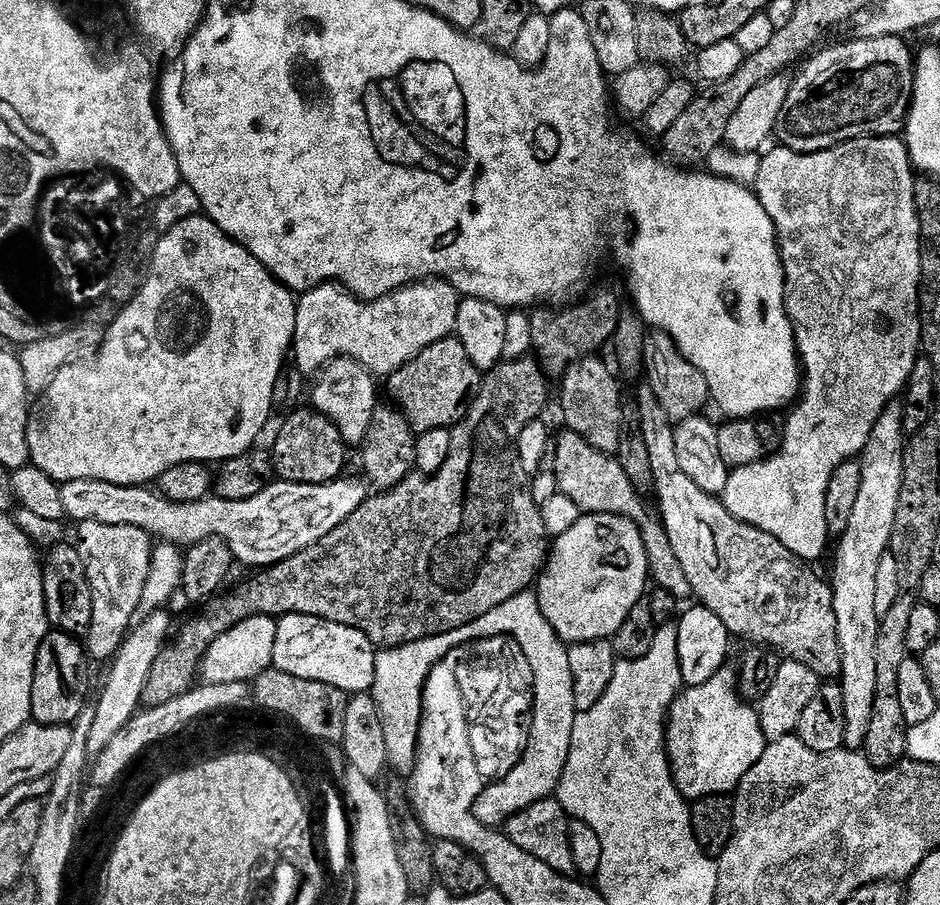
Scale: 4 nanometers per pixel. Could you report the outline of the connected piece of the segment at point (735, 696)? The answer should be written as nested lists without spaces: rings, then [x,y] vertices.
[[[726,666],[697,688],[685,687],[672,703],[668,711],[666,725],[668,741],[668,760],[672,764],[672,777],[684,799],[695,802],[707,796],[722,796],[735,793],[740,787],[742,778],[762,758],[770,741],[764,736],[764,727],[760,721],[759,711],[749,701],[743,699],[738,691],[738,672],[732,666]]]

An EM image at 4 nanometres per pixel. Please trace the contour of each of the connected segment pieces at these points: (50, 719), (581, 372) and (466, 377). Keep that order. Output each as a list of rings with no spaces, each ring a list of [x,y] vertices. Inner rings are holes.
[[[49,631],[38,650],[32,687],[32,720],[46,726],[73,725],[89,703],[88,664],[90,657],[79,639],[65,632]]]
[[[600,358],[580,360],[564,374],[564,389],[560,392],[560,408],[564,411],[565,422],[568,423],[565,424],[567,431],[586,438],[590,446],[609,454],[616,454],[619,450],[620,423],[623,418],[621,381],[614,372],[613,376]]]
[[[455,335],[448,336],[442,342],[434,342],[418,358],[387,377],[391,403],[408,420],[414,433],[429,432],[439,428],[453,429],[472,408],[480,392],[482,373],[466,354],[462,342]]]

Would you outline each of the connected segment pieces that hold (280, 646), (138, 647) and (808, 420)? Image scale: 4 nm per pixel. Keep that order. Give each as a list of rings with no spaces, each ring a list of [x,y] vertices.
[[[282,616],[276,620],[276,637],[274,638],[274,654],[272,667],[286,674],[294,674],[294,678],[306,678],[310,682],[326,682],[326,686],[334,686],[345,694],[357,692],[371,693],[372,683],[376,677],[377,649],[356,628],[342,626],[338,622],[326,622],[313,616]]]
[[[161,610],[151,612],[149,616],[143,617],[129,631],[124,639],[124,644],[110,661],[112,669],[108,672],[108,681],[100,692],[100,697],[94,700],[94,726],[90,730],[88,739],[88,755],[95,758],[100,755],[106,746],[110,746],[110,738],[130,722],[130,718],[141,711],[144,691],[146,690],[146,678],[150,678],[150,670],[158,658],[158,654],[164,648],[169,639],[172,620],[167,611]]]
[[[863,136],[857,140],[848,140],[845,144],[840,144],[837,148],[827,148],[821,152],[795,152],[783,146],[776,146],[773,152],[765,151],[763,153],[760,169],[758,170],[758,178],[754,185],[756,196],[762,202],[762,206],[766,206],[766,214],[770,214],[770,218],[776,227],[776,241],[780,244],[780,261],[784,264],[784,305],[788,308],[788,316],[792,320],[792,327],[796,329],[796,351],[800,353],[800,362],[802,365],[802,391],[798,399],[791,405],[790,411],[787,413],[788,421],[783,421],[782,424],[782,439],[778,451],[769,456],[768,459],[758,462],[754,466],[744,466],[742,468],[731,469],[728,473],[728,481],[726,482],[726,490],[722,493],[723,504],[734,516],[734,518],[742,522],[754,526],[758,530],[766,530],[766,534],[774,534],[774,538],[778,538],[778,542],[782,542],[782,546],[786,546],[786,550],[791,552],[805,562],[816,562],[816,559],[823,554],[828,548],[830,537],[828,535],[828,527],[826,526],[826,492],[830,486],[832,475],[838,466],[842,466],[848,460],[856,460],[860,453],[863,452],[866,442],[870,442],[870,434],[874,430],[874,426],[888,405],[897,399],[896,395],[903,393],[908,387],[909,381],[913,379],[914,373],[917,371],[918,358],[922,352],[922,337],[920,335],[920,279],[922,278],[922,250],[920,238],[920,219],[918,218],[918,210],[916,209],[916,181],[912,167],[912,160],[908,156],[908,145],[903,139],[895,136]]]

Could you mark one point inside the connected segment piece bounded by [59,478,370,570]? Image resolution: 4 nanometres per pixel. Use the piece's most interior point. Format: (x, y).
(284, 519)

